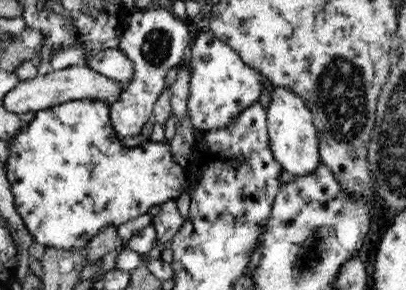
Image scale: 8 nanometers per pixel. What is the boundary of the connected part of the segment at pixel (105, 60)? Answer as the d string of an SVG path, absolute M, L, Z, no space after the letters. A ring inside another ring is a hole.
M117 48L103 49L97 55L86 57L83 65L97 70L108 78L124 83L130 82L133 77L133 62Z

